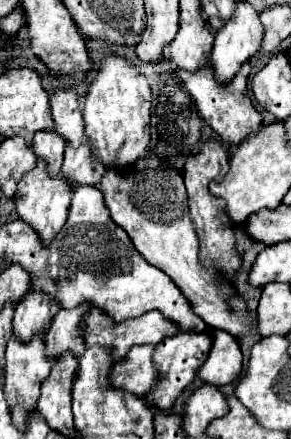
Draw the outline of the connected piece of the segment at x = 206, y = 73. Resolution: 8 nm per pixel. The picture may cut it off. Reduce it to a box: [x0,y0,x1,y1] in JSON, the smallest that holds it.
[179,64,263,146]

